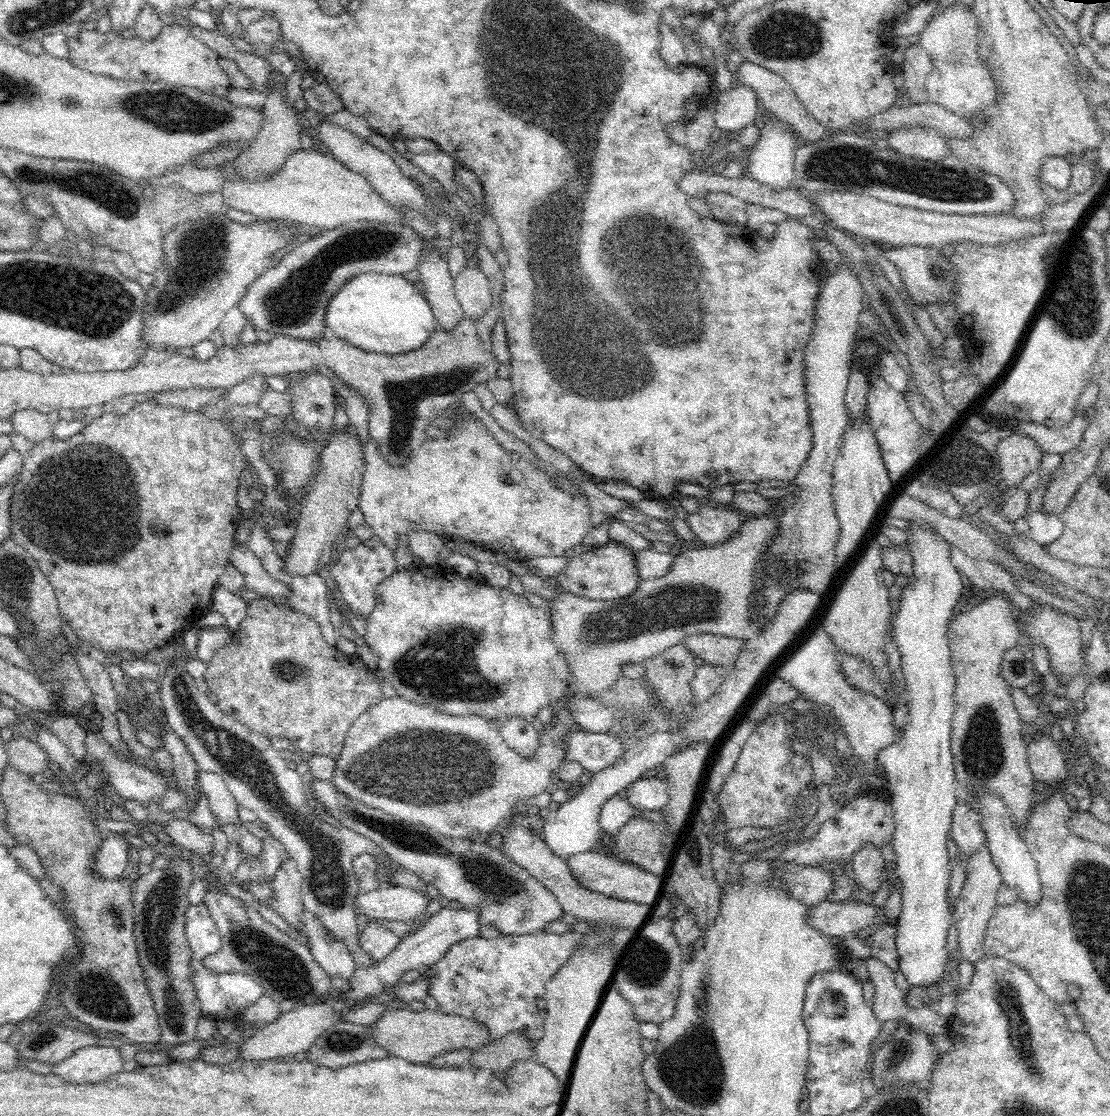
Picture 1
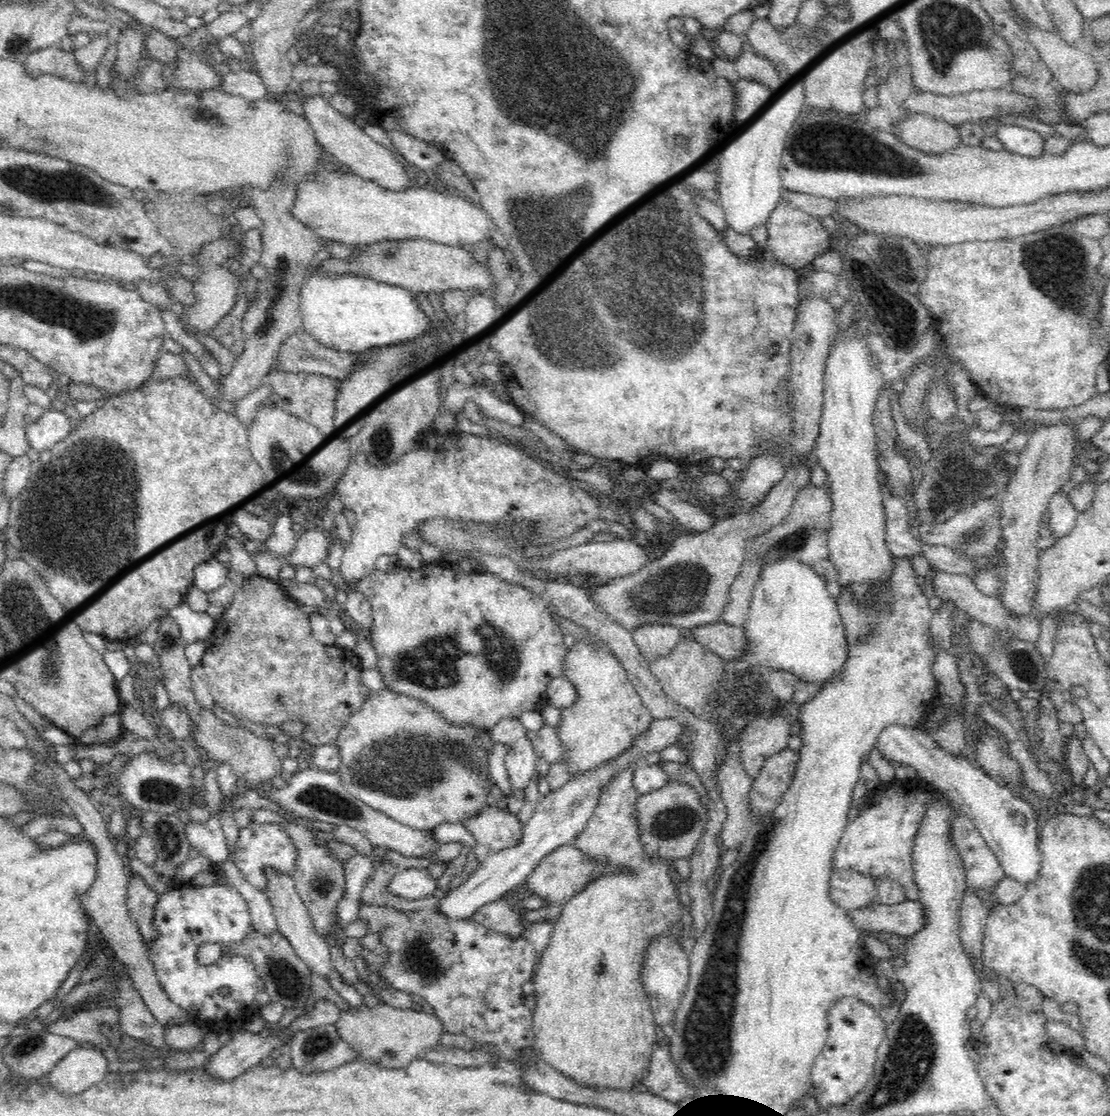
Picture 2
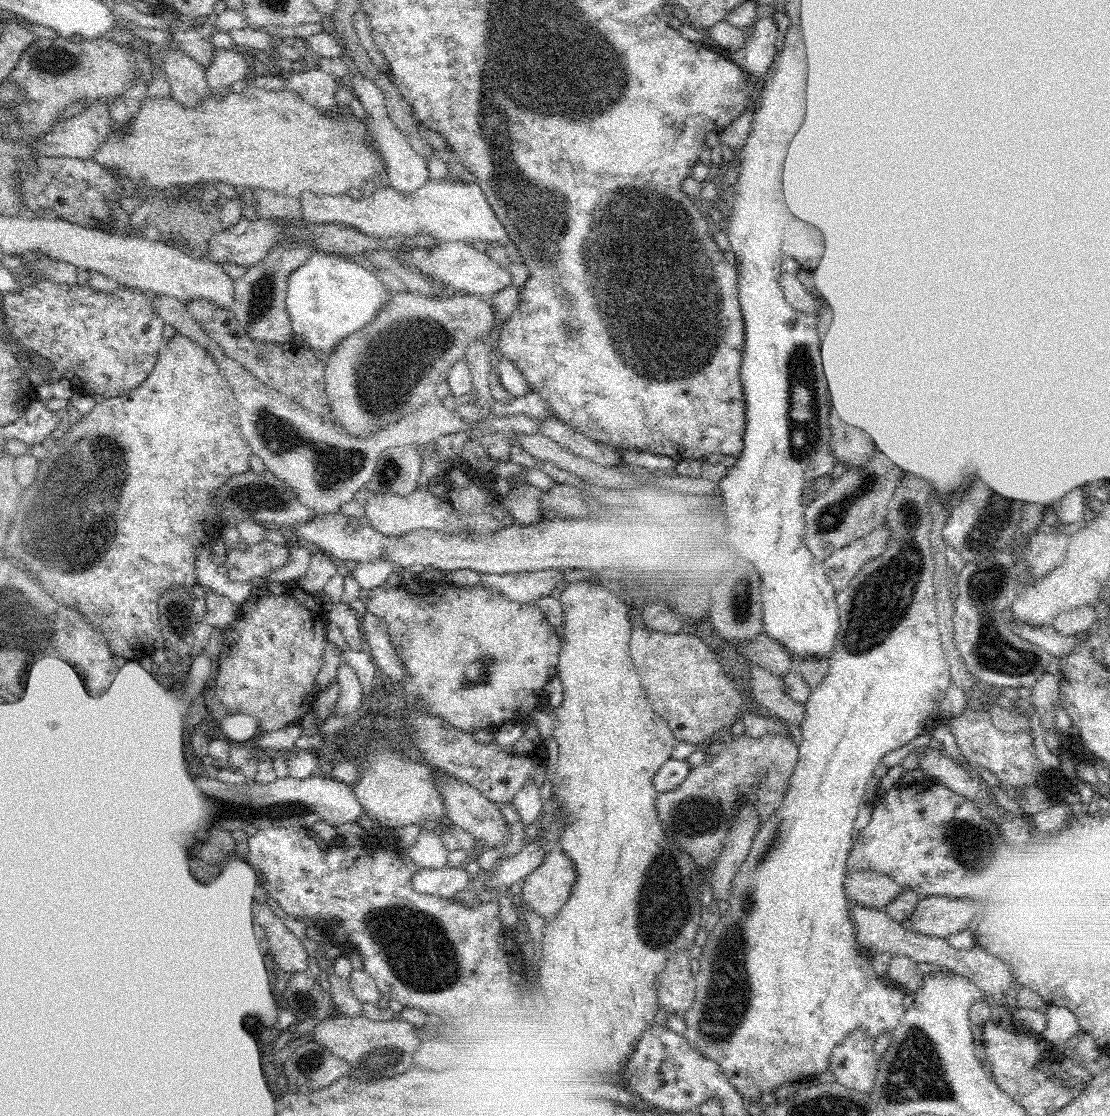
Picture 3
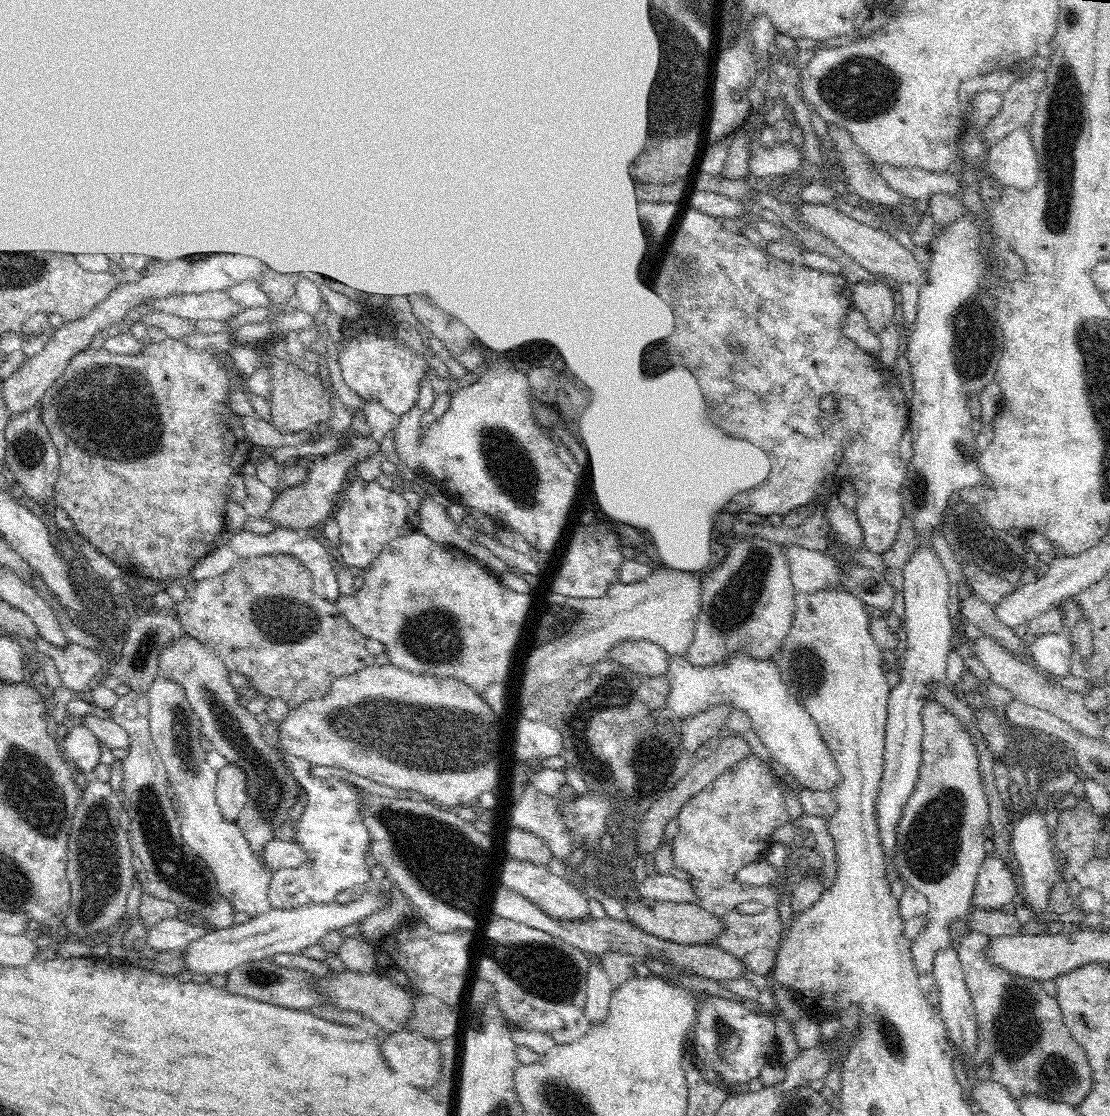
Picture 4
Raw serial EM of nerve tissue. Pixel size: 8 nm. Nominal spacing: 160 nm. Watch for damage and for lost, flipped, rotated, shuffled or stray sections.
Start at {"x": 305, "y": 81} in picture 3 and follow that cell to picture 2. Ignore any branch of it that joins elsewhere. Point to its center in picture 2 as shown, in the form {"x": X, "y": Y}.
{"x": 350, "y": 146}

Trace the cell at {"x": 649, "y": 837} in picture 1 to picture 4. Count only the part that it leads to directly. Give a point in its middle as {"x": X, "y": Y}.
{"x": 517, "y": 844}

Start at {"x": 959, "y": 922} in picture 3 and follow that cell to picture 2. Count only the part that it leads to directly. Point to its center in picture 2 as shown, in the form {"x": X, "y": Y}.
{"x": 908, "y": 918}

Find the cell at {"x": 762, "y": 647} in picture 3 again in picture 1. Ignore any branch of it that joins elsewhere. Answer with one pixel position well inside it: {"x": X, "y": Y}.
{"x": 712, "y": 650}

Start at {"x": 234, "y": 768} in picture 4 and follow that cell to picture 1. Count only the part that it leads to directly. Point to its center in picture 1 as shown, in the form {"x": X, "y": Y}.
{"x": 287, "y": 901}

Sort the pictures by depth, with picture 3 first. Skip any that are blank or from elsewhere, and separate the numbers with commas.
3, 2, 1, 4

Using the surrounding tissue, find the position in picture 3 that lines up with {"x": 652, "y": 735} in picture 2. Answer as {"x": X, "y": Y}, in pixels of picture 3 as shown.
{"x": 654, "y": 738}

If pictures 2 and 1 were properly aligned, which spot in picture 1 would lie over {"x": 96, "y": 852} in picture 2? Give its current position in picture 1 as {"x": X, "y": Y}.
{"x": 106, "y": 863}

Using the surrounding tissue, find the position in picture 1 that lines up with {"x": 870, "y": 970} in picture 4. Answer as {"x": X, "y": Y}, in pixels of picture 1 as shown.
{"x": 944, "y": 893}

